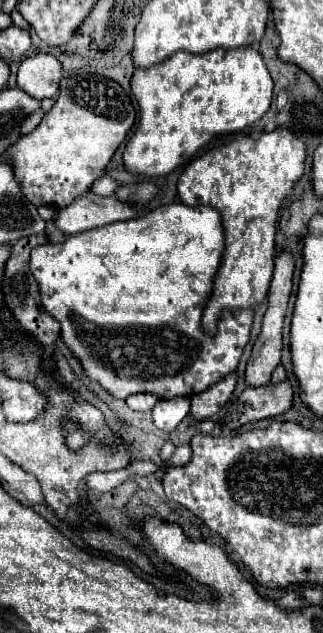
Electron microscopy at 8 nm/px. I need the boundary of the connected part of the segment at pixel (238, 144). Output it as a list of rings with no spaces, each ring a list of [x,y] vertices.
[[[290,128],[262,132],[258,140],[240,136],[194,158],[178,180],[180,200],[188,206],[206,204],[220,210],[226,232],[226,250],[216,274],[212,300],[204,312],[204,328],[214,332],[218,312],[224,308],[254,308],[260,304],[272,280],[274,238],[280,206],[292,196],[296,180],[304,172],[306,144]]]

